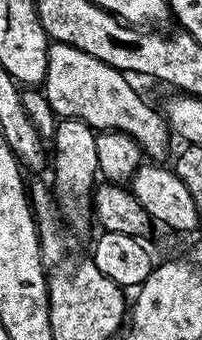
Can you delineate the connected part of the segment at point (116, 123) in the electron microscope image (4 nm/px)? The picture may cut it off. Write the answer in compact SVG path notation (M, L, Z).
M51 43L48 50L48 70L44 91L55 117L83 120L98 132L123 132L138 143L147 157L162 158L158 156L165 154L166 143L172 140L165 115L159 109L157 112L126 80L129 80L127 73L100 62L100 58L92 58L92 54L84 54L84 50L76 50L76 46Z

